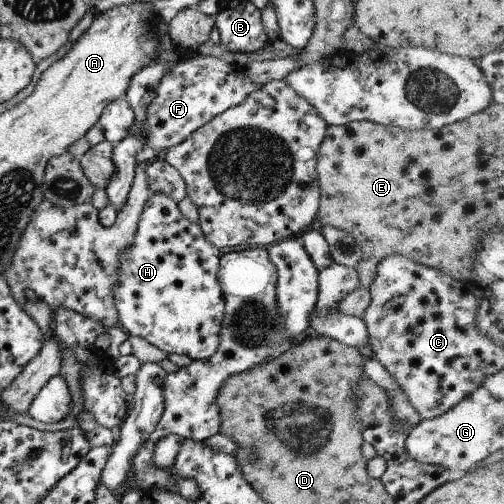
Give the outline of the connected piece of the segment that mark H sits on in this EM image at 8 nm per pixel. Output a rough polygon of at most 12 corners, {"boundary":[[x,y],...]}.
{"boundary":[[150,193],[117,258],[118,325],[191,361],[217,350],[219,250]]}

